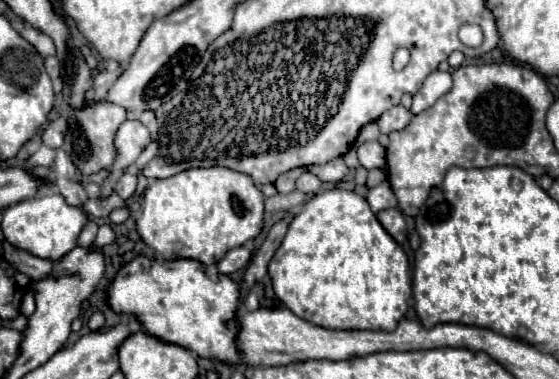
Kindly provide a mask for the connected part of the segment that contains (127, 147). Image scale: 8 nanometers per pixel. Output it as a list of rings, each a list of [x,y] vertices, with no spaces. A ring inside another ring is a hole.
[[[127,120],[119,126],[119,132],[115,134],[115,146],[117,146],[119,156],[113,168],[109,170],[109,176],[101,184],[101,192],[99,192],[101,200],[113,194],[113,186],[117,184],[117,180],[139,158],[139,154],[149,146],[149,142],[151,142],[149,130],[139,120]]]

